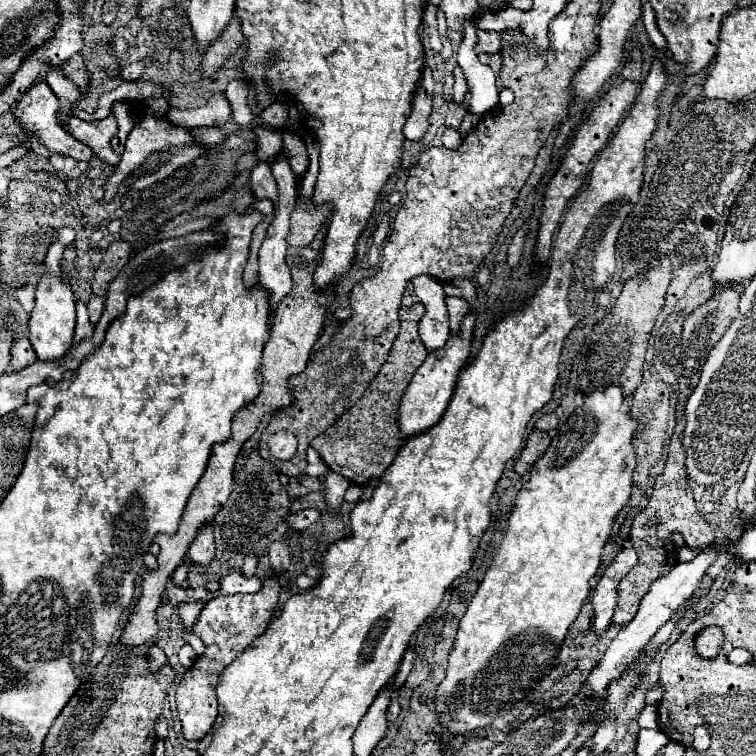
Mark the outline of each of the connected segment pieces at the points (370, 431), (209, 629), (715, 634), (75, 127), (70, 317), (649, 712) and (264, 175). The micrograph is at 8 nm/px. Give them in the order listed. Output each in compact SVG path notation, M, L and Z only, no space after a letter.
M420 302L412 304L410 308L400 308L400 332L380 372L370 382L364 396L346 414L342 414L326 432L312 440L312 446L318 450L328 468L344 476L352 484L368 484L374 476L382 476L400 448L402 442L398 430L400 398L418 366L428 356L426 348L422 348L422 342L418 342L418 320L422 316L424 306Z
M268 578L260 592L214 598L200 612L200 618L194 626L194 634L204 642L204 654L198 656L194 664L186 670L176 690L176 712L178 720L182 722L182 736L186 740L202 740L208 734L218 714L214 682L218 682L218 674L228 664L232 664L234 658L238 658L256 636L260 636L266 630L278 604L278 594L280 582L276 578Z
M708 626L696 636L696 652L706 660L716 658L720 648L722 648L722 630L718 630L716 626Z
M110 114L108 118L98 120L98 122L84 122L76 116L70 116L68 118L68 128L70 128L72 136L78 138L80 142L84 142L86 146L90 146L92 152L102 162L106 162L108 166L118 166L120 154L114 152L112 146L110 146L110 140L118 132L118 122L116 122L114 114Z
M70 226L62 228L58 232L56 242L48 248L44 266L46 272L42 274L38 286L36 286L36 304L34 310L30 314L30 332L28 338L36 350L38 360L52 360L58 358L62 354L66 354L66 350L70 350L72 342L74 342L74 328L76 328L76 306L74 306L74 292L70 288L70 284L62 278L60 272L60 258L62 258L62 250L66 244L70 244L74 240L74 230Z
M646 704L638 716L640 728L658 729L658 708Z
M260 162L260 164L252 170L250 186L252 186L256 198L270 198L270 200L274 202L274 206L278 204L278 186L276 186L274 176L272 176L272 172L270 172L270 166L268 166L266 162Z

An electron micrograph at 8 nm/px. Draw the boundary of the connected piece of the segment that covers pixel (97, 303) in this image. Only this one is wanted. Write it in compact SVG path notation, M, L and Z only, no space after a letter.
M92 296L90 300L88 300L88 310L90 310L90 322L92 324L96 324L98 320L100 320L100 316L102 316L102 310L104 310L104 296Z

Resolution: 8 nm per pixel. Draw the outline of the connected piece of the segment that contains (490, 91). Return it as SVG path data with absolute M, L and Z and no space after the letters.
M466 20L464 30L462 30L462 44L458 48L458 64L464 70L472 100L470 100L470 110L474 114L482 114L482 112L490 112L496 104L498 104L498 90L496 90L496 76L492 72L490 66L484 66L476 52L474 46L478 42L476 36L476 26L474 20Z

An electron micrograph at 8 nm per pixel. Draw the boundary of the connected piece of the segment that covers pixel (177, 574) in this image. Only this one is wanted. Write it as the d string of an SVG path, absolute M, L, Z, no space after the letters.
M190 559L185 560L172 574L172 580L177 586L181 586L186 580L190 567L192 566Z

